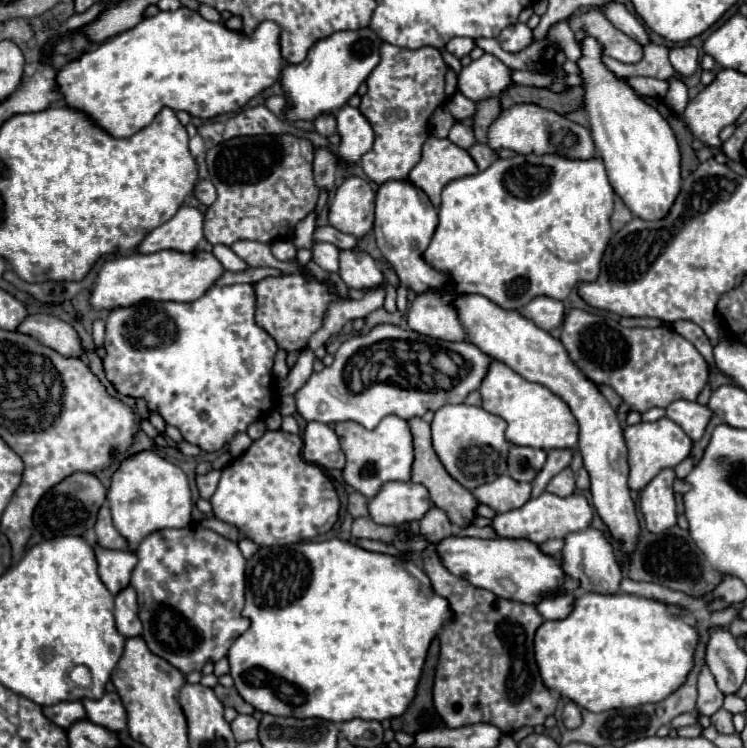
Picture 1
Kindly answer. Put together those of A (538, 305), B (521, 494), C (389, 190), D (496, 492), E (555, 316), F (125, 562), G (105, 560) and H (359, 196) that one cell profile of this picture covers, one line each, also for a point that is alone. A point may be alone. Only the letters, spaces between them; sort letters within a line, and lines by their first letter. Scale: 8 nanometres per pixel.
A E
B D
C
F G
H

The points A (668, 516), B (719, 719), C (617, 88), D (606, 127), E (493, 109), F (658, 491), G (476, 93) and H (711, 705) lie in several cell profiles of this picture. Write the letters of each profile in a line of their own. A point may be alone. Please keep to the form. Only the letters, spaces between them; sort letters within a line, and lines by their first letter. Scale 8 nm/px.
A F
B
C D
E
G
H

